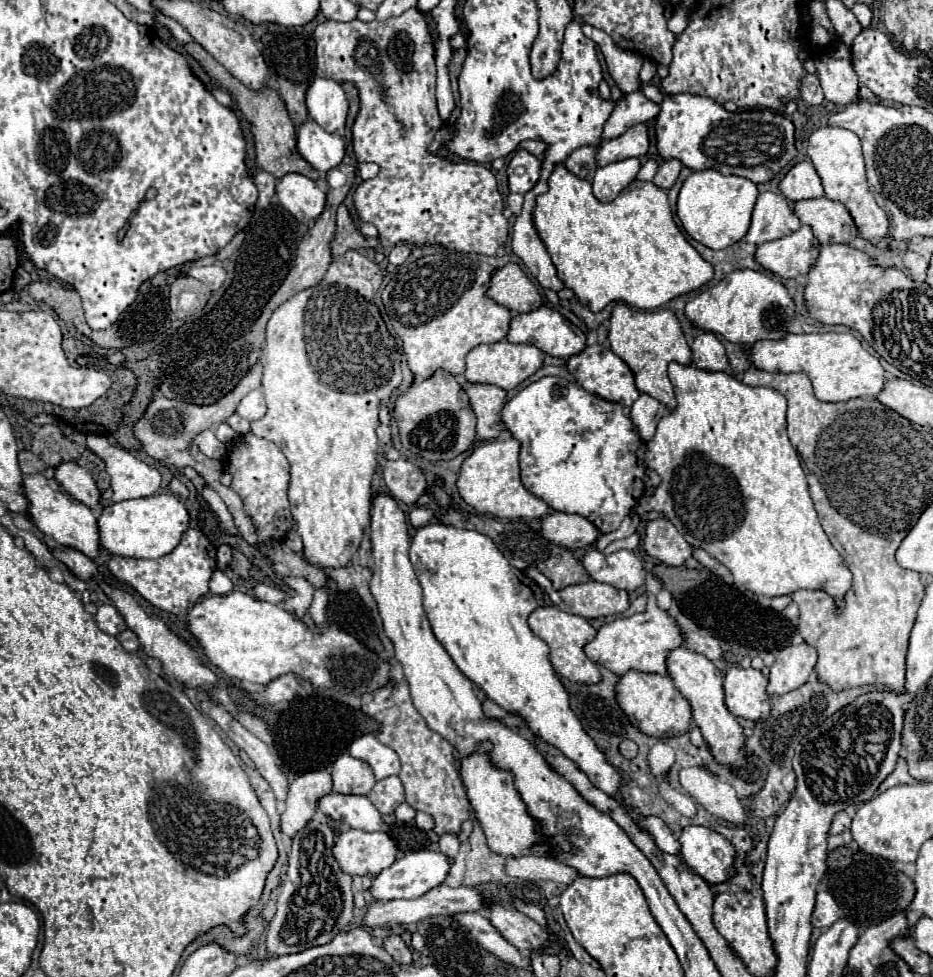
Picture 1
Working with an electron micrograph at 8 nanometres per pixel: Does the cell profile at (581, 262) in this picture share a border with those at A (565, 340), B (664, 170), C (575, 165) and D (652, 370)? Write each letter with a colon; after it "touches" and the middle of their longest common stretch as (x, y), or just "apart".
A: apart
B: touches (658, 186)
C: touches (575, 175)
D: touches (638, 308)

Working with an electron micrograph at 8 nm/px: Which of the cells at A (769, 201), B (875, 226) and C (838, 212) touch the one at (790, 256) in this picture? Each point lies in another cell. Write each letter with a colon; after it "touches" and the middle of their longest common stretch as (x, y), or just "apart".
A: touches (780, 237)
B: apart
C: touches (812, 232)

